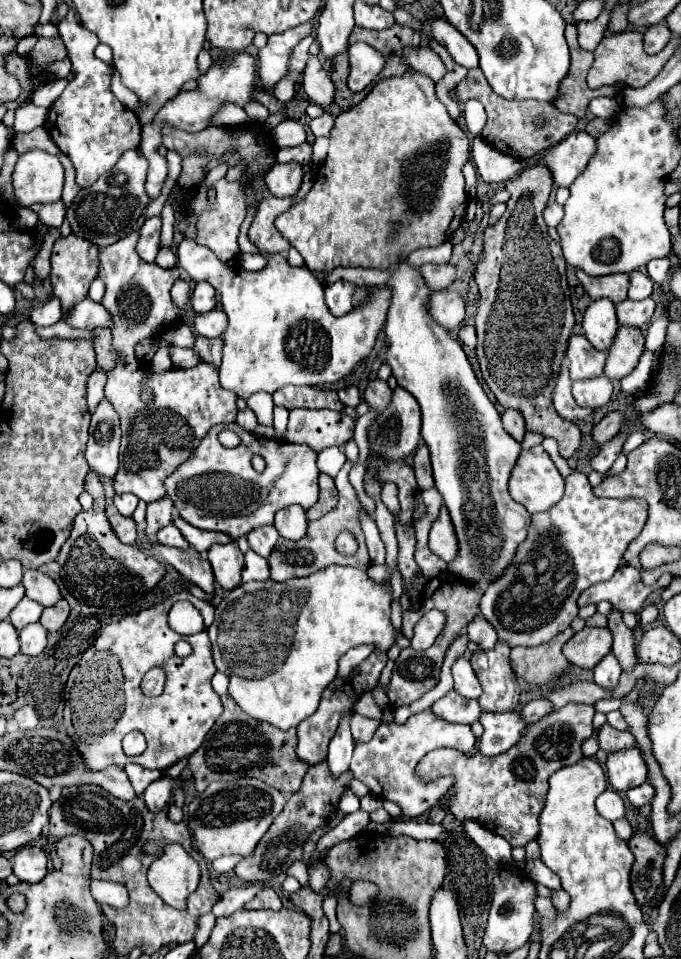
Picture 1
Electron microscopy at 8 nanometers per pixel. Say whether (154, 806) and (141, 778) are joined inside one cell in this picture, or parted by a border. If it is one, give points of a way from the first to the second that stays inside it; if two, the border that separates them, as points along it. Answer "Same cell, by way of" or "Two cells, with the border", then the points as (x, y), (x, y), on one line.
Two cells, with the border (143, 796), (148, 785), (163, 777), (163, 774)

